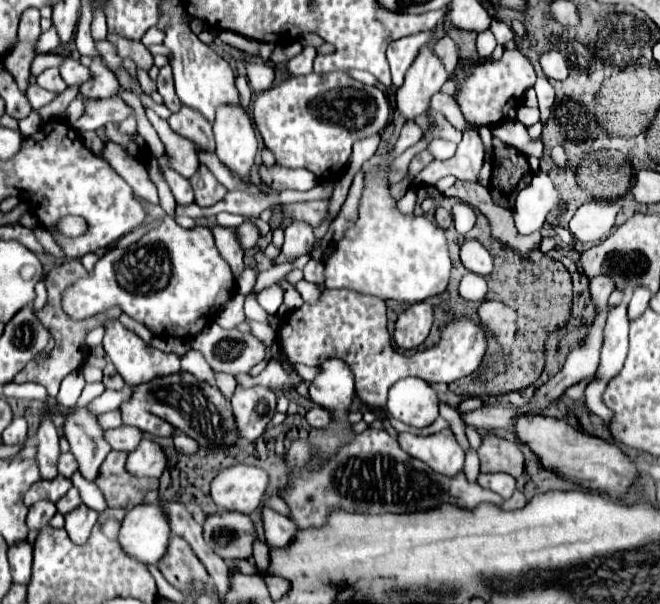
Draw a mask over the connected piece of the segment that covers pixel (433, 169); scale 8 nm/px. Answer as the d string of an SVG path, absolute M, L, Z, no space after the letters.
M478 129L464 133L458 151L448 161L432 161L426 169L416 175L416 185L434 185L444 175L454 175L460 181L478 183L478 173L484 165L484 147Z

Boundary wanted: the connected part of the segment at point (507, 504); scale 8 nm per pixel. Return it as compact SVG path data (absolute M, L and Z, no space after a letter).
M516 489L514 495L512 495L510 499L506 499L500 507L502 507L502 509L520 509L520 507L524 507L524 505L526 505L526 497L524 497L524 493L522 493L520 489Z

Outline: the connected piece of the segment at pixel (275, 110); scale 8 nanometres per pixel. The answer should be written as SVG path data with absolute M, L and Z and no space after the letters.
M310 73L306 77L288 77L282 83L262 91L254 101L254 123L264 139L264 145L274 153L276 161L286 167L304 167L312 171L320 181L330 181L346 167L352 145L358 139L382 133L390 121L390 103L386 95L372 85L364 85L346 73Z

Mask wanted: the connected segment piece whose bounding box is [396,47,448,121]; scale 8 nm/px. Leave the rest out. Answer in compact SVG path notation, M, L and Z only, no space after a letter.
M426 47L414 59L412 67L406 73L404 85L396 91L396 105L406 121L414 119L430 107L430 97L446 83L448 75L444 71L438 55Z

